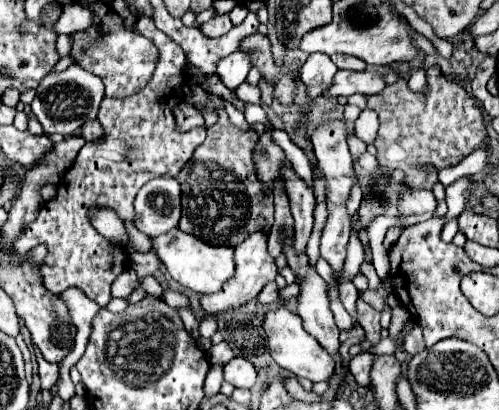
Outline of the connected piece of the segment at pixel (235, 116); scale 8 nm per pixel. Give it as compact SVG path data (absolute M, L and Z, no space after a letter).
M225 100L225 112L227 112L229 120L233 122L233 126L243 128L243 130L251 130L251 128L249 128L249 124L243 120L243 114L241 114L235 106L231 106L231 102L227 102L227 100Z

